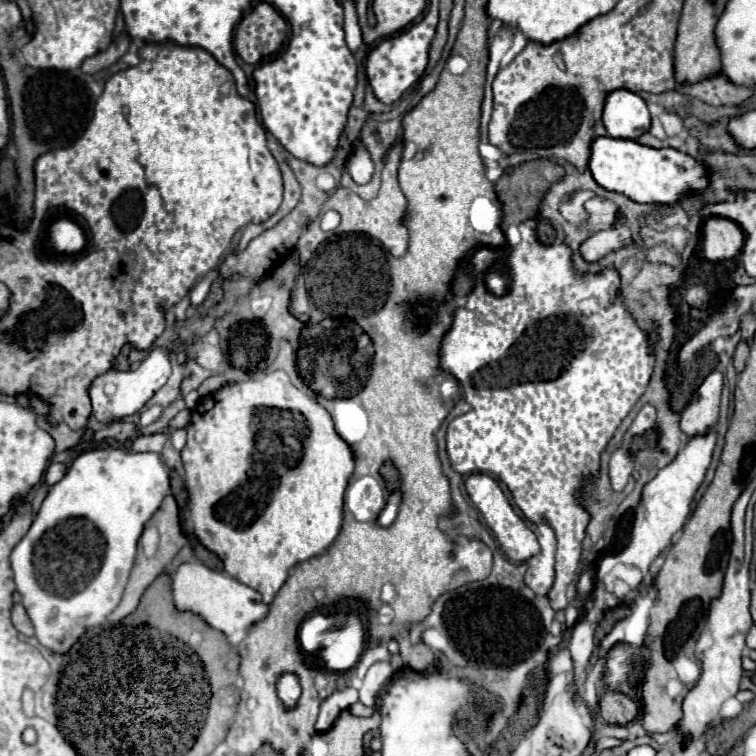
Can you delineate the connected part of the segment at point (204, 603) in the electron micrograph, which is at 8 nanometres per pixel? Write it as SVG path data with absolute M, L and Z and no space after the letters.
M202 562L182 564L172 576L172 590L174 604L178 610L190 610L200 614L210 626L222 630L226 636L230 636L236 630L246 630L248 626L254 626L264 618L264 610L268 610L268 606L264 606L262 602L262 596L254 588L234 580L224 572L210 570Z

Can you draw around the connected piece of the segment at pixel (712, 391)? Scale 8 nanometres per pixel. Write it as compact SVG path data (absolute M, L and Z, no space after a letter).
M712 370L702 384L696 388L690 404L682 410L682 430L688 436L704 434L718 420L720 410L720 394L722 394L722 372Z

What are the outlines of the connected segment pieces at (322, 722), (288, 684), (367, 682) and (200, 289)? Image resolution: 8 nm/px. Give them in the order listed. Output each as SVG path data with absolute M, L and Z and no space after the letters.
M338 692L332 696L332 698L326 698L322 704L320 704L320 714L318 714L318 720L316 720L316 730L318 732L326 732L332 728L332 724L336 722L338 714L342 712L340 708L344 706L350 706L350 698L348 696L338 696Z
M282 674L276 682L276 690L284 706L296 706L300 696L300 682L296 674Z
M376 662L370 666L370 670L366 672L360 688L358 688L358 694L360 694L360 702L364 706L374 706L380 692L386 688L386 684L390 682L394 670L390 666L390 662Z
M212 268L194 288L192 288L192 292L190 292L190 300L192 300L192 306L198 306L198 304L202 304L204 300L206 300L206 296L208 296L208 292L210 292L210 286L212 286L212 282L216 280L216 276L218 276L218 272L220 272L220 268Z

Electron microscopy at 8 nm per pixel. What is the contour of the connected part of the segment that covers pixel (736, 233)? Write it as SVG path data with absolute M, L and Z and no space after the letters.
M708 218L702 230L700 256L710 262L720 262L738 256L744 246L742 228L728 218Z

